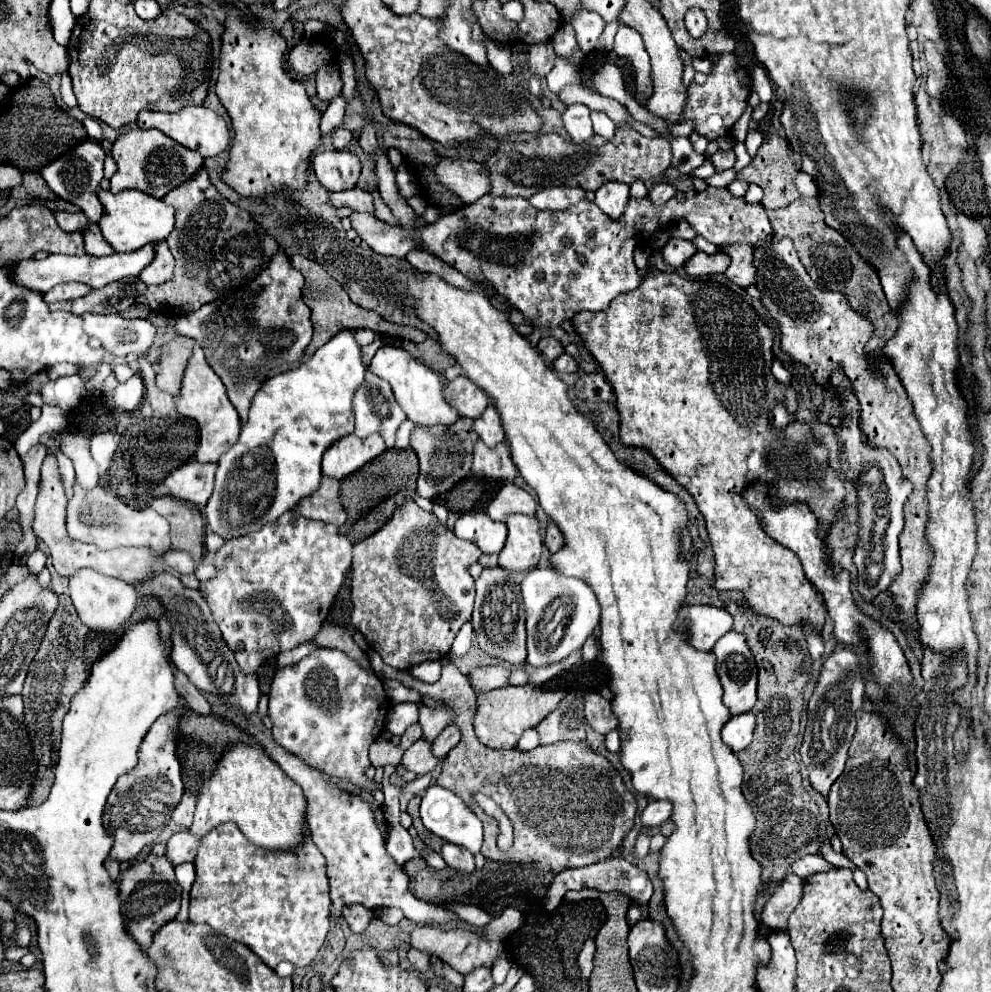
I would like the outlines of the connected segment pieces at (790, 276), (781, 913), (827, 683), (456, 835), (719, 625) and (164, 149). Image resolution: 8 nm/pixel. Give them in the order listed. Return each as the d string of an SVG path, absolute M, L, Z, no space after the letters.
M791 238L763 240L755 244L755 286L761 290L761 302L769 318L781 330L781 350L809 368L817 384L827 384L835 368L843 368L855 394L861 402L861 428L869 442L877 448L887 448L899 462L903 478L913 484L913 492L905 502L905 528L899 536L901 548L901 572L891 582L889 590L897 606L901 606L901 622L907 628L917 630L915 620L915 586L919 578L927 574L927 542L923 542L923 530L927 524L927 478L931 474L931 462L927 462L927 440L919 430L919 422L913 414L913 406L907 392L901 386L899 376L889 364L879 364L881 378L871 372L875 366L865 354L863 346L873 334L873 324L849 308L843 294L821 290L807 270L803 268Z
M787 874L783 884L777 886L775 894L767 902L761 914L761 922L773 932L787 932L789 914L795 910L801 898L803 898L803 878L799 878L797 874Z
M837 646L825 660L819 682L807 706L807 728L801 744L801 760L809 770L811 786L823 796L829 794L831 784L843 774L849 742L855 732L855 714L863 708L863 676L859 658L851 648Z
M429 786L427 792L425 792L425 798L421 802L421 820L423 820L423 826L427 830L431 830L433 834L441 836L443 840L451 842L451 844L457 844L465 850L469 850L473 856L479 854L481 850L481 842L483 842L483 828L481 828L481 822L479 818L463 804L463 800L459 800L457 794L449 792L449 790L443 790L441 786Z
M687 606L685 612L691 620L691 644L697 650L711 650L715 642L733 628L733 618L727 610L715 606Z
M137 126L125 128L125 132L113 142L111 156L115 158L119 170L111 178L111 190L143 190L155 198L163 198L167 192L171 192L175 186L187 182L199 166L203 166L203 158L199 152L193 152L181 144L175 144L169 136L165 136L159 130L141 130Z

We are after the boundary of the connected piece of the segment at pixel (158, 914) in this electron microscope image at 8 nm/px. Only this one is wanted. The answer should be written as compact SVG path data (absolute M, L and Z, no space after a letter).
M147 856L143 862L133 864L129 870L123 872L119 884L119 900L121 900L121 914L125 920L127 934L141 946L143 952L149 950L155 932L171 922L179 912L181 904L181 890L175 882L175 872L171 862L163 856Z

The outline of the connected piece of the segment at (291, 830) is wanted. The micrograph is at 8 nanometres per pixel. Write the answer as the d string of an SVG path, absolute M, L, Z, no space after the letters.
M237 742L227 748L211 780L203 784L195 808L195 820L189 830L203 838L223 822L235 822L245 838L257 848L293 852L305 842L307 798L263 750Z

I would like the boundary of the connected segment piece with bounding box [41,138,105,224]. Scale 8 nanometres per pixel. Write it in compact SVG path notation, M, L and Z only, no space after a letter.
M85 138L67 154L59 156L55 162L41 168L41 178L47 182L47 186L59 198L79 206L85 212L87 220L93 224L97 224L99 218L103 216L103 206L97 198L97 188L99 188L99 182L103 180L103 158L105 158L105 150L101 148L101 144L95 138Z

